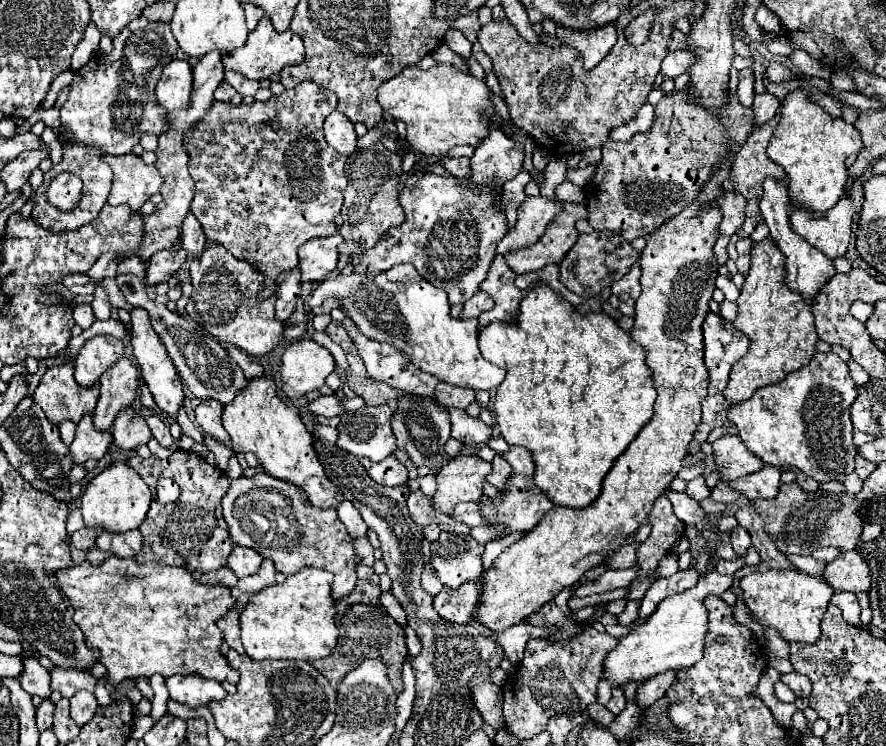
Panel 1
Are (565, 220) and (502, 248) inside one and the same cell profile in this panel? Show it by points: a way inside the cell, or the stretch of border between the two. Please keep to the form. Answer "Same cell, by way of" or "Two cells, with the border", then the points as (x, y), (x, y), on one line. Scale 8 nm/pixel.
Two cells, with the border (504, 257), (510, 255), (511, 252), (534, 246), (545, 233), (549, 222), (562, 210), (562, 202)

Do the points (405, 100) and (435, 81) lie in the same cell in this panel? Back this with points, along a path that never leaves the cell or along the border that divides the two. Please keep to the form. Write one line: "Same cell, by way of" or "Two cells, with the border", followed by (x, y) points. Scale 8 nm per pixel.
Same cell, by way of (424, 99)

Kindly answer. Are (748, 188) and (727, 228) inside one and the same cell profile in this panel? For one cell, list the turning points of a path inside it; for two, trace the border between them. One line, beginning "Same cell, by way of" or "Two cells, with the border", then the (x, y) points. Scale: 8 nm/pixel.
Two cells, with the border (724, 191), (740, 194), (745, 201), (744, 222), (742, 223), (742, 226), (736, 231), (736, 233)

